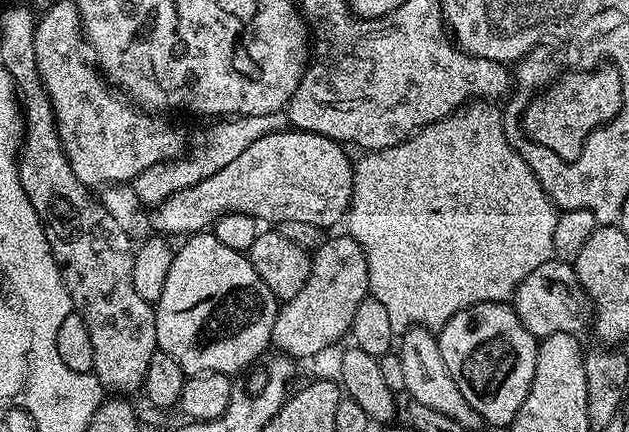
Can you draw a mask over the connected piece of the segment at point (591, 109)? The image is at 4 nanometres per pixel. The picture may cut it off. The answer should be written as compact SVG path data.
M589 69L582 73L561 74L543 91L543 95L532 100L526 107L520 125L534 143L544 141L550 152L566 155L566 162L572 155L578 157L591 131L610 122L612 116L612 73L597 73Z

